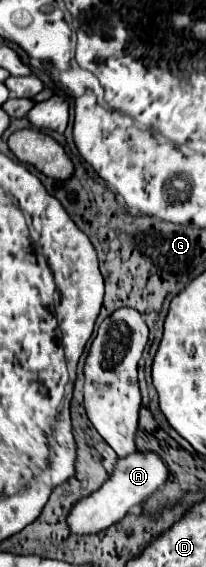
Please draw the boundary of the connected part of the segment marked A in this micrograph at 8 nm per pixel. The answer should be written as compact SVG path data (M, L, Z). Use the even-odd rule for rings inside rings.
M132 453L124 459L118 459L116 471L112 477L96 491L86 495L84 499L76 501L66 517L68 529L74 535L94 535L110 525L118 523L128 511L132 511L136 505L140 505L146 497L150 497L160 485L164 485L168 479L168 467L164 467L162 459L156 459L156 455L144 455L144 453Z

